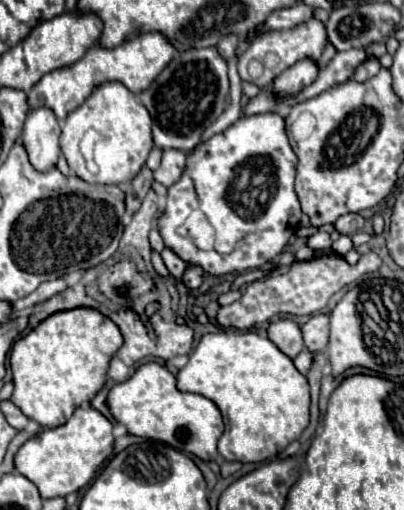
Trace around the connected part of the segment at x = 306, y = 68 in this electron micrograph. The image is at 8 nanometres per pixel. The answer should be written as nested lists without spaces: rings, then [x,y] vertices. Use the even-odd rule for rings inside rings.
[[[304,58],[296,62],[294,66],[286,68],[276,80],[274,90],[286,90],[286,94],[294,94],[294,90],[302,90],[302,86],[308,86],[318,76],[318,64],[310,58]]]

